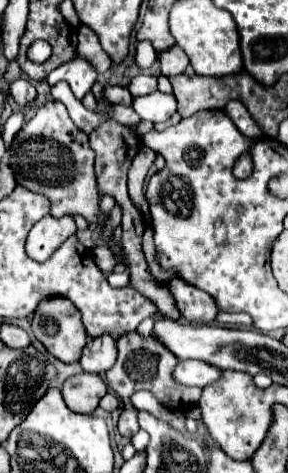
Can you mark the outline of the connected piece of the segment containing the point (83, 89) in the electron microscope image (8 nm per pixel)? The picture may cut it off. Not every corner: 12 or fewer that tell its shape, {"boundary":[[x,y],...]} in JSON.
{"boundary":[[82,57],[60,65],[48,83],[66,81],[82,99],[96,83],[96,69]]}

